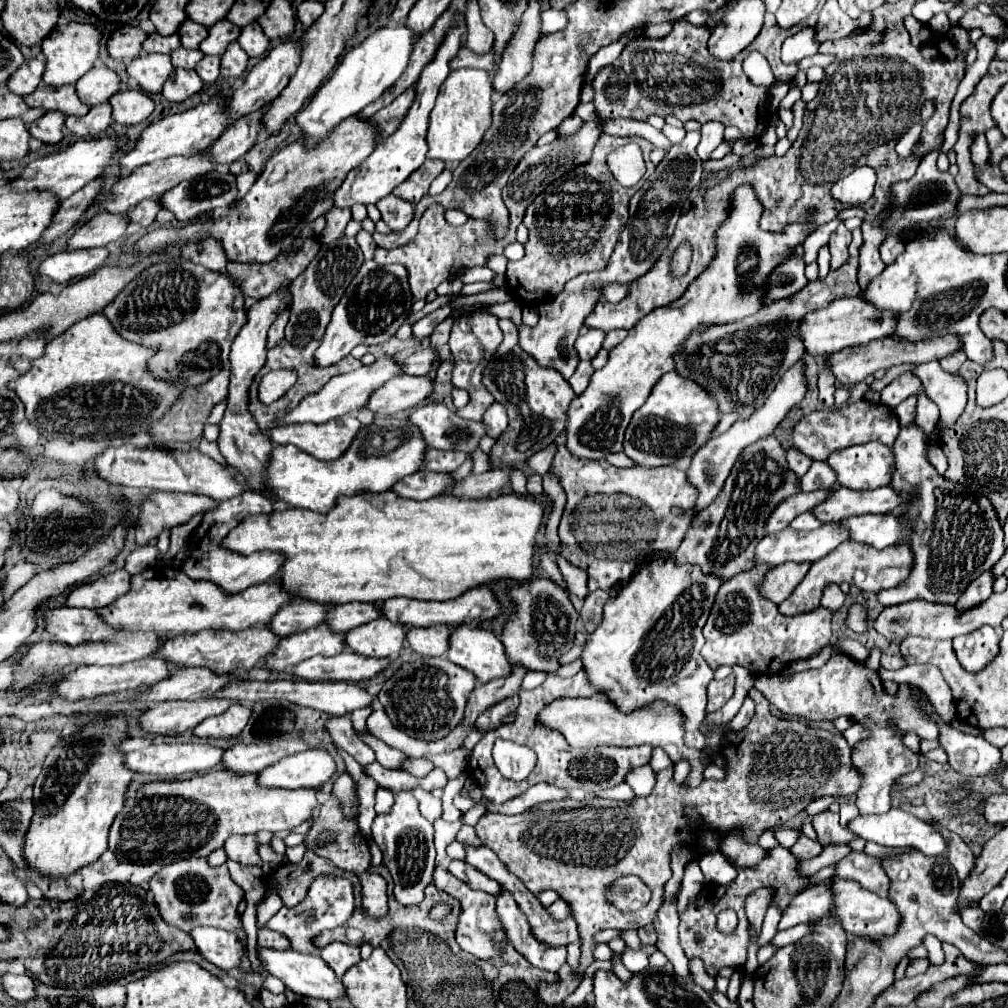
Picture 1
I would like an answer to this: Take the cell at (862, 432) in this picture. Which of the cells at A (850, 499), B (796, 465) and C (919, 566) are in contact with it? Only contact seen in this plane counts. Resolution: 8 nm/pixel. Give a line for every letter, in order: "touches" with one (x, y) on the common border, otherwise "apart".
A: apart
B: touches (802, 452)
C: touches (896, 437)

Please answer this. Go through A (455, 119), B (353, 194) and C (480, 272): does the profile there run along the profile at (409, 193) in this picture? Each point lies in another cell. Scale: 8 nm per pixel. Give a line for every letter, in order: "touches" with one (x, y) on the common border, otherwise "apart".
A: touches (437, 159)
B: touches (410, 175)
C: apart

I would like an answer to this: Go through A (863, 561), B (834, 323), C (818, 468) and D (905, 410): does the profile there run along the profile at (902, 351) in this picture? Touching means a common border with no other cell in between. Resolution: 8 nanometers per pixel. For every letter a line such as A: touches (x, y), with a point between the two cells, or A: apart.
A: apart
B: touches (858, 344)
C: apart
D: apart

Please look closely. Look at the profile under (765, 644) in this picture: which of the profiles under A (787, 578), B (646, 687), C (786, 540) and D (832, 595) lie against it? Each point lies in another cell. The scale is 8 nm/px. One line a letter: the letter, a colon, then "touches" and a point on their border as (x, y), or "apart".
A: touches (764, 596)
B: touches (704, 626)
C: touches (763, 564)
D: touches (826, 608)

